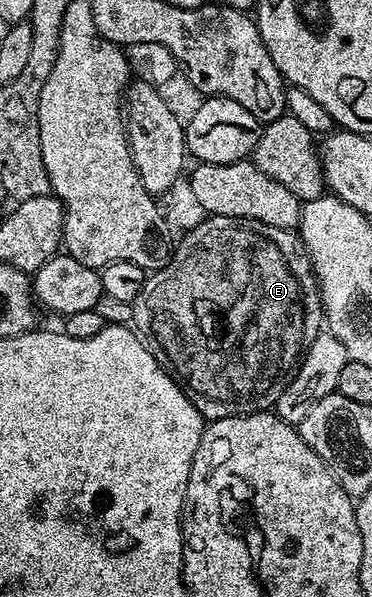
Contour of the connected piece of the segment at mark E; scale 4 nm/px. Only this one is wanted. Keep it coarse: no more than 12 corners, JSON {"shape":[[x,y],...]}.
{"shape":[[205,215],[130,304],[211,422],[324,324],[291,228]]}

